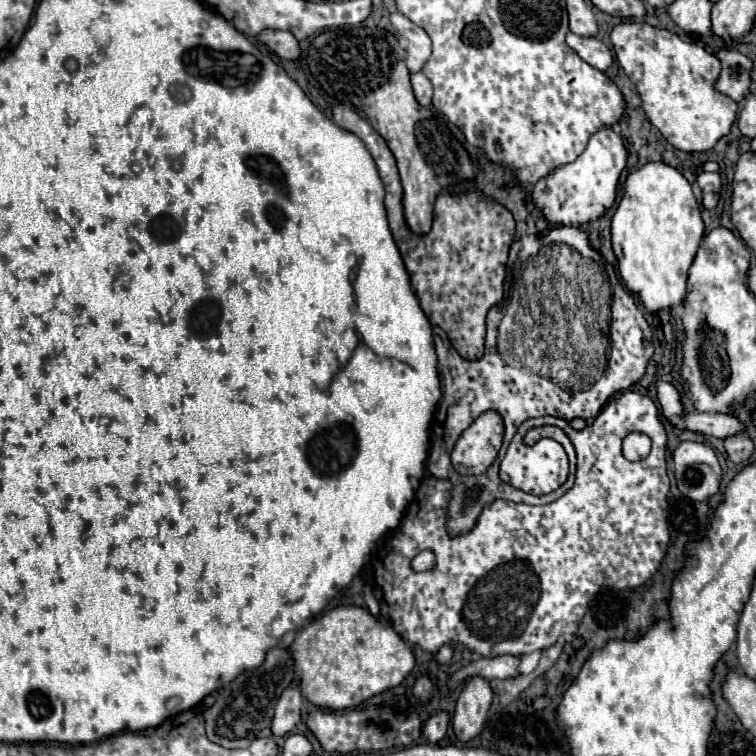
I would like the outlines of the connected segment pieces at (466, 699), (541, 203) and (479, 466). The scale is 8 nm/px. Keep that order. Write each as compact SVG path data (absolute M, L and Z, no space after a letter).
M471 676L457 698L453 714L453 730L459 740L467 742L481 732L491 700L493 690L489 686L489 680L483 676Z
M601 126L575 162L557 166L535 184L533 200L543 210L545 218L555 224L585 224L597 220L615 202L617 182L625 164L627 150L621 136L611 126Z
M495 410L483 412L457 440L451 462L459 474L483 474L503 444L503 418Z

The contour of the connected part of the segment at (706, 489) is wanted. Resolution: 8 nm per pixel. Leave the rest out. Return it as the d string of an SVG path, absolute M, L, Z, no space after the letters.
M681 442L673 452L673 462L677 488L687 498L701 502L719 490L721 466L707 444Z

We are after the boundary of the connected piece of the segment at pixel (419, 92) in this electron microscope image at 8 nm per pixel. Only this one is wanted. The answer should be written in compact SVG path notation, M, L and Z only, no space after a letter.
M415 72L411 74L411 84L415 90L415 98L421 106L431 106L431 96L433 96L433 86L429 82L429 78L423 72Z

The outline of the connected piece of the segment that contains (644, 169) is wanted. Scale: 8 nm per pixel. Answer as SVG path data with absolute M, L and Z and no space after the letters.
M647 162L639 170L631 172L623 184L621 202L611 218L611 240L613 252L619 262L619 274L625 280L627 288L635 292L643 306L649 312L657 312L661 308L675 308L683 302L687 270L695 258L699 242L703 238L703 220L699 212L699 204L693 196L691 184L687 178L665 162Z

